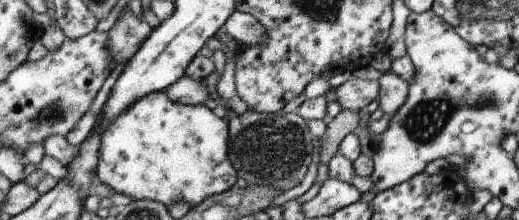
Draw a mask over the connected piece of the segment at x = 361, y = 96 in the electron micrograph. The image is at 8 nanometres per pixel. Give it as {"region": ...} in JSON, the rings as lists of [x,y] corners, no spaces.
{"region":[[[347,74],[346,81],[336,86],[336,89],[332,89],[326,97],[338,100],[345,110],[361,112],[366,105],[377,99],[378,94],[378,80],[359,79]]]}

